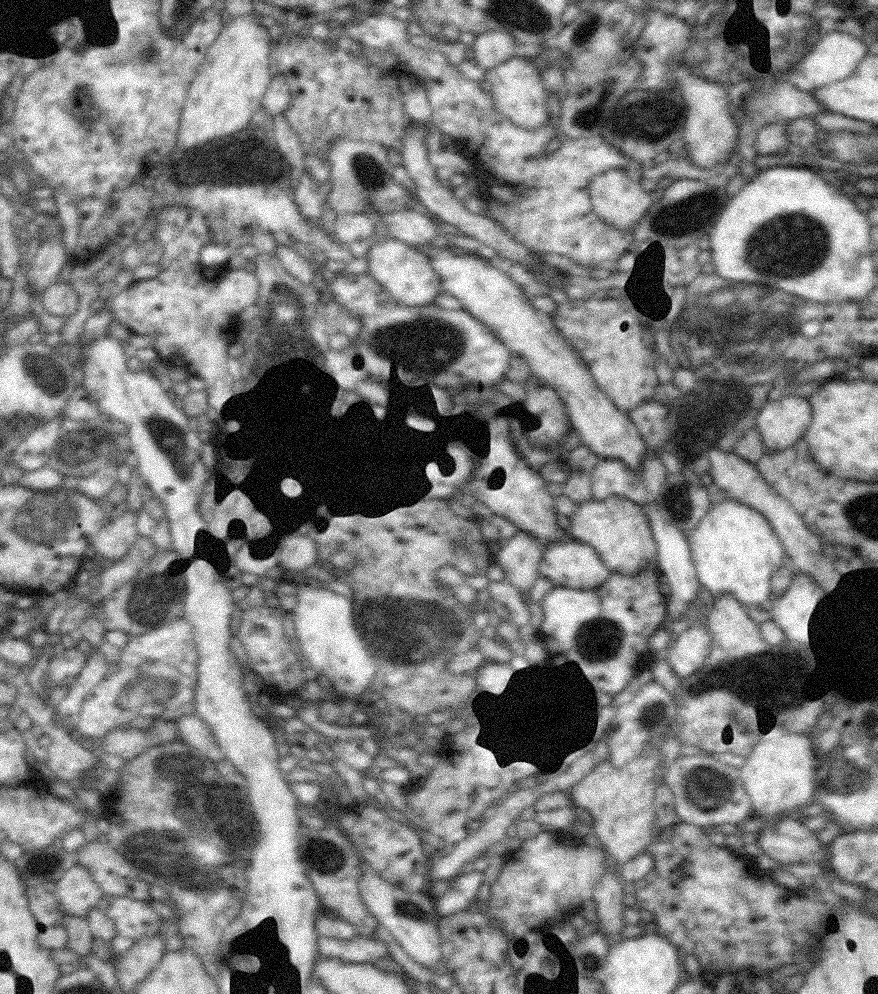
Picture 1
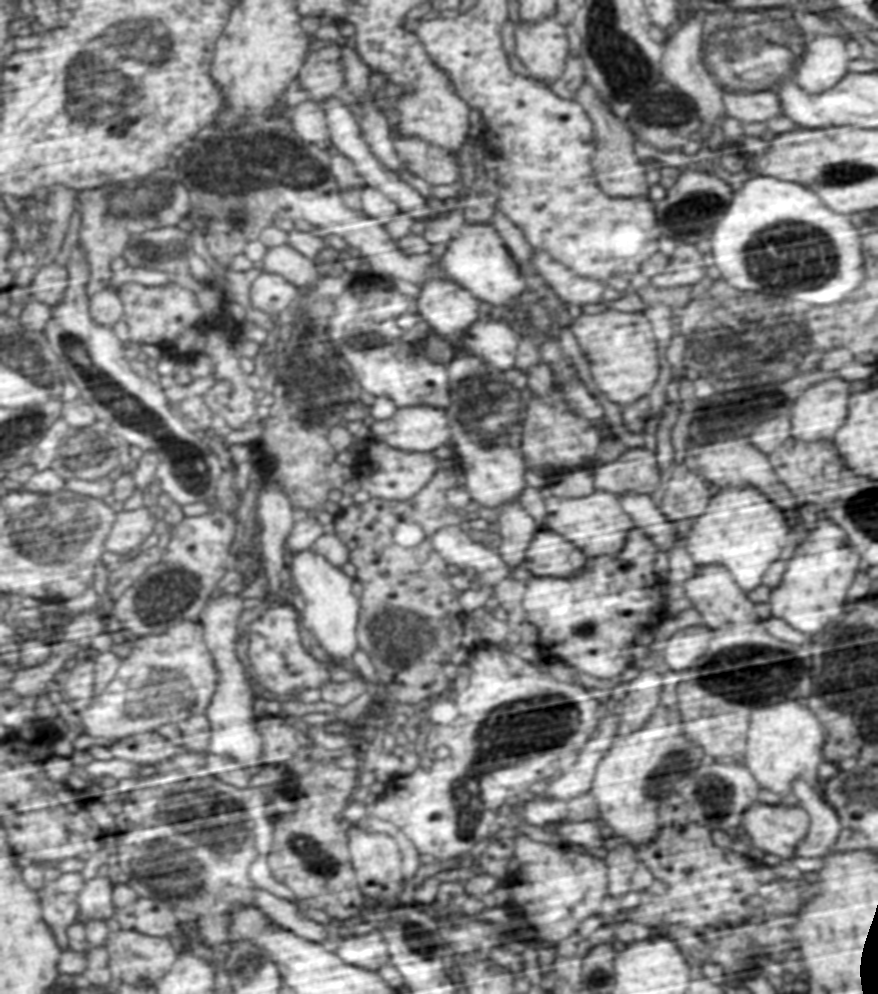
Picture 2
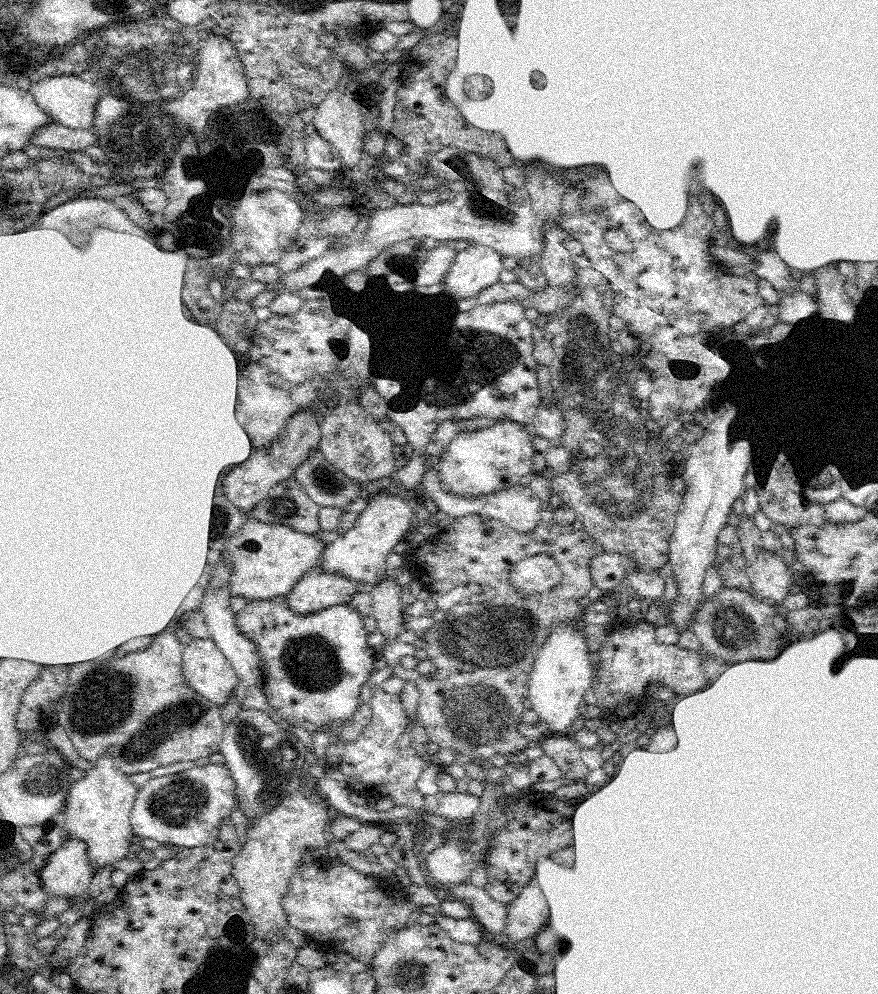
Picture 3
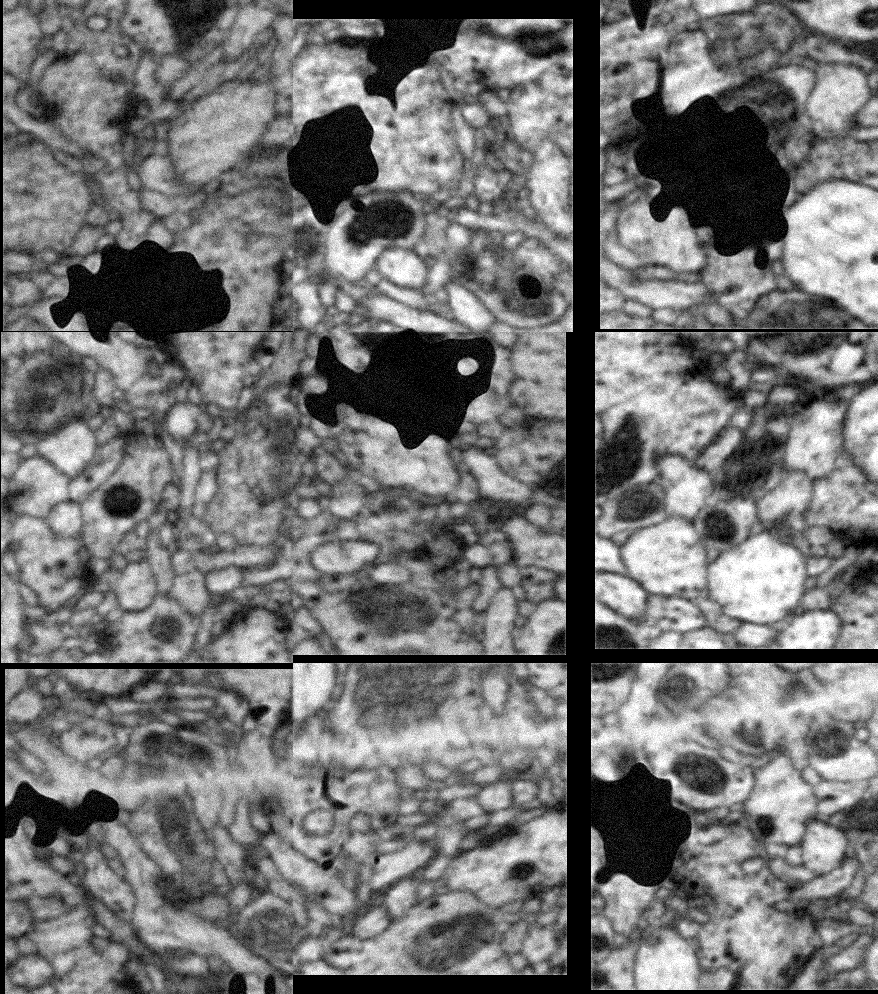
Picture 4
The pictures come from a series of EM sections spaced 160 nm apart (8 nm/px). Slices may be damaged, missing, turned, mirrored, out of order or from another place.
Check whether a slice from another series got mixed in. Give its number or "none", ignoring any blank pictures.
none

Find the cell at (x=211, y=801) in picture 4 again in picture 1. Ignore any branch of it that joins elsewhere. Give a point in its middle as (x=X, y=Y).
(x=194, y=733)

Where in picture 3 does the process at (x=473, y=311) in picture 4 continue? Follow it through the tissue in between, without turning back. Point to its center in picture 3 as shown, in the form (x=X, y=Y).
(x=439, y=260)

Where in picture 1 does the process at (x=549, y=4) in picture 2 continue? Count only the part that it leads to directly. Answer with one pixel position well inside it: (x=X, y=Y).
(x=493, y=47)

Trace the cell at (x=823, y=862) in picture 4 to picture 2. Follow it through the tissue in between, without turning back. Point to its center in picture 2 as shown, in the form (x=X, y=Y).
(x=775, y=829)

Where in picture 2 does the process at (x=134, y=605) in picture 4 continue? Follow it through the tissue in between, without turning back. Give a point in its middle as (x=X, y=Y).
(x=130, y=529)

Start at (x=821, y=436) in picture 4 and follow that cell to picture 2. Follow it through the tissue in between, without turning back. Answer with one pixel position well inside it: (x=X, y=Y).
(x=821, y=409)

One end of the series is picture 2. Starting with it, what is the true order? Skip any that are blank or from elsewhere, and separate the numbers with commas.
2, 1, 3, 4

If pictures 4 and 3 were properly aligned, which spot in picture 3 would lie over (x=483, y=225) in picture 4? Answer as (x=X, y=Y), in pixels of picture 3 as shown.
(x=405, y=201)

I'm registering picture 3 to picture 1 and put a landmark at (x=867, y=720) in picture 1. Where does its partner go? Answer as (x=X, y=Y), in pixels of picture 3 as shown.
(x=22, y=729)

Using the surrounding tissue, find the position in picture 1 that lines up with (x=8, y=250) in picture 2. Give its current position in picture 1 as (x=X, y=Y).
(x=15, y=252)

